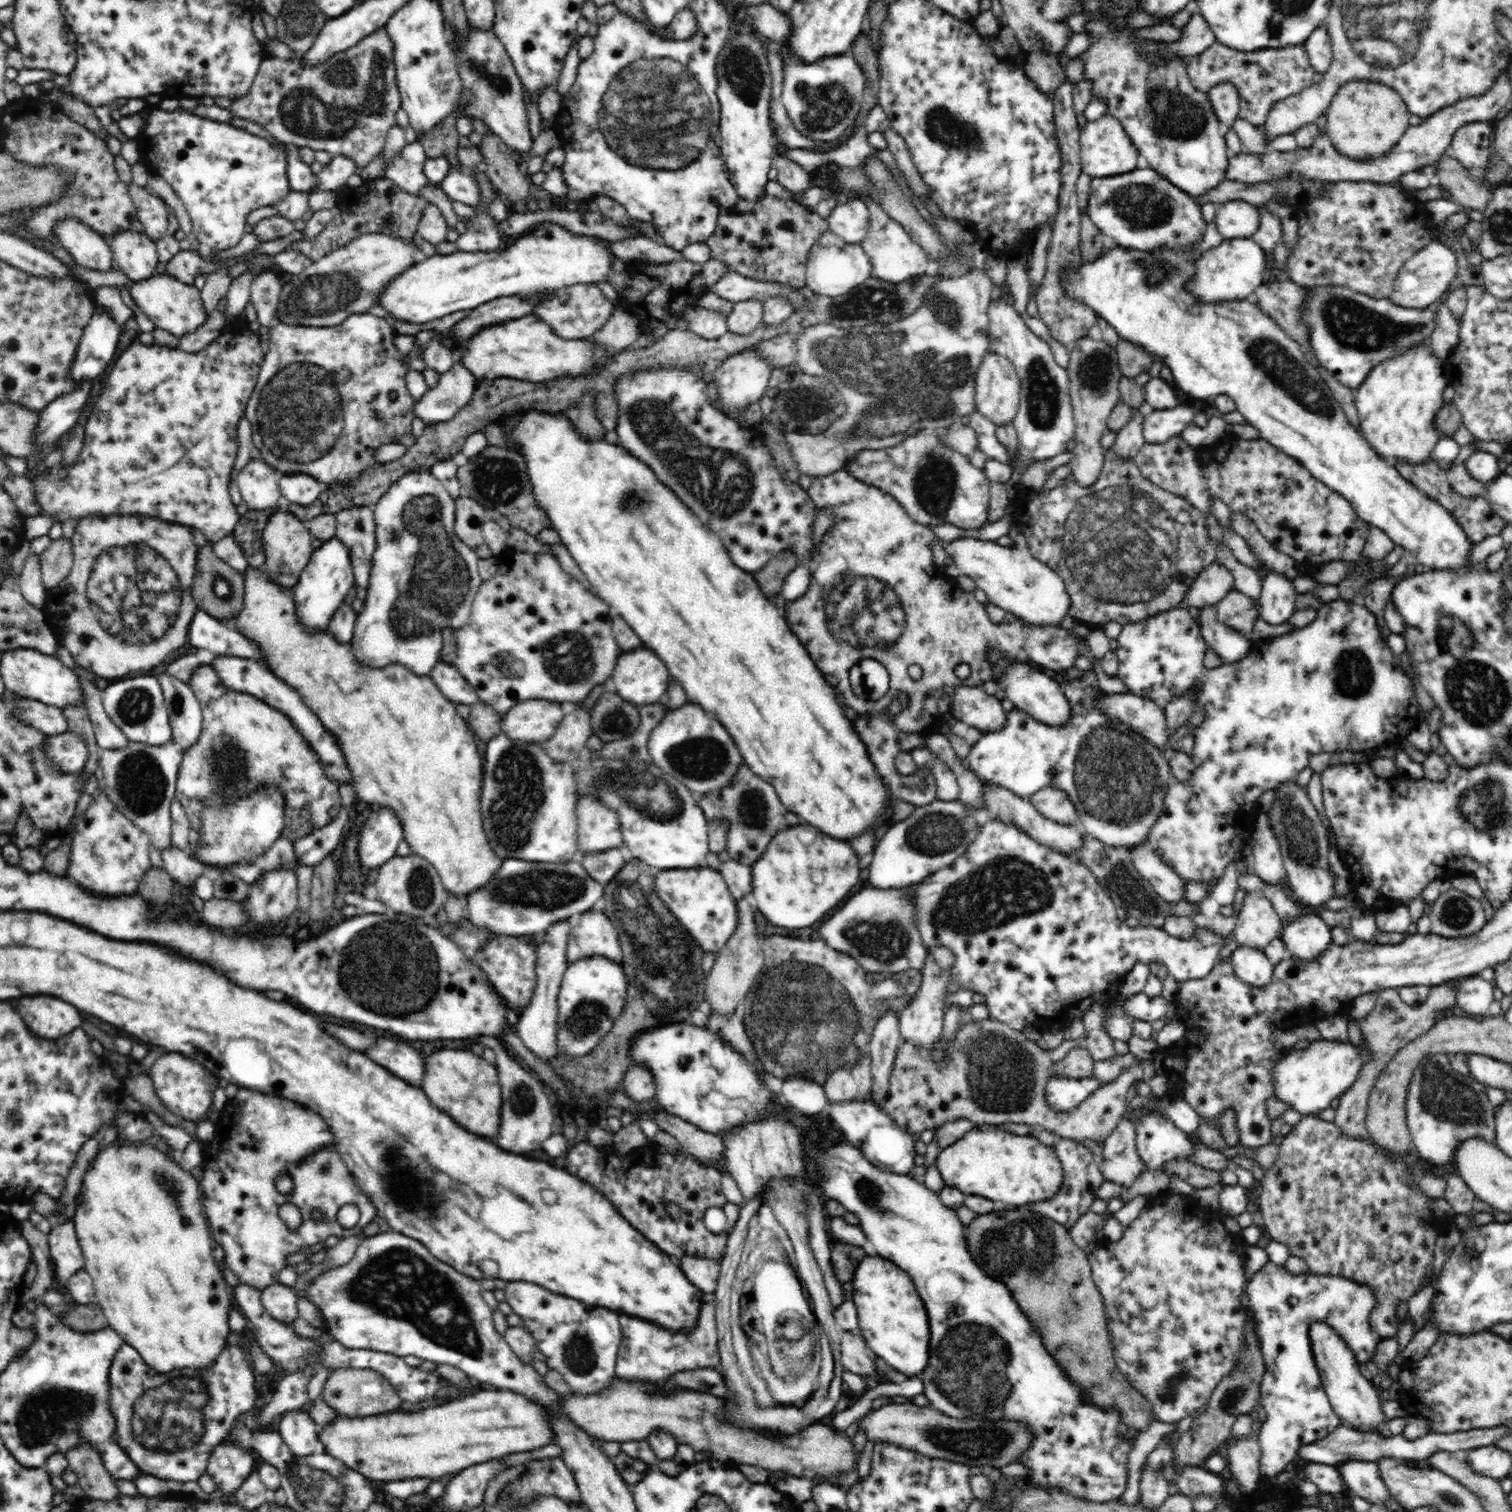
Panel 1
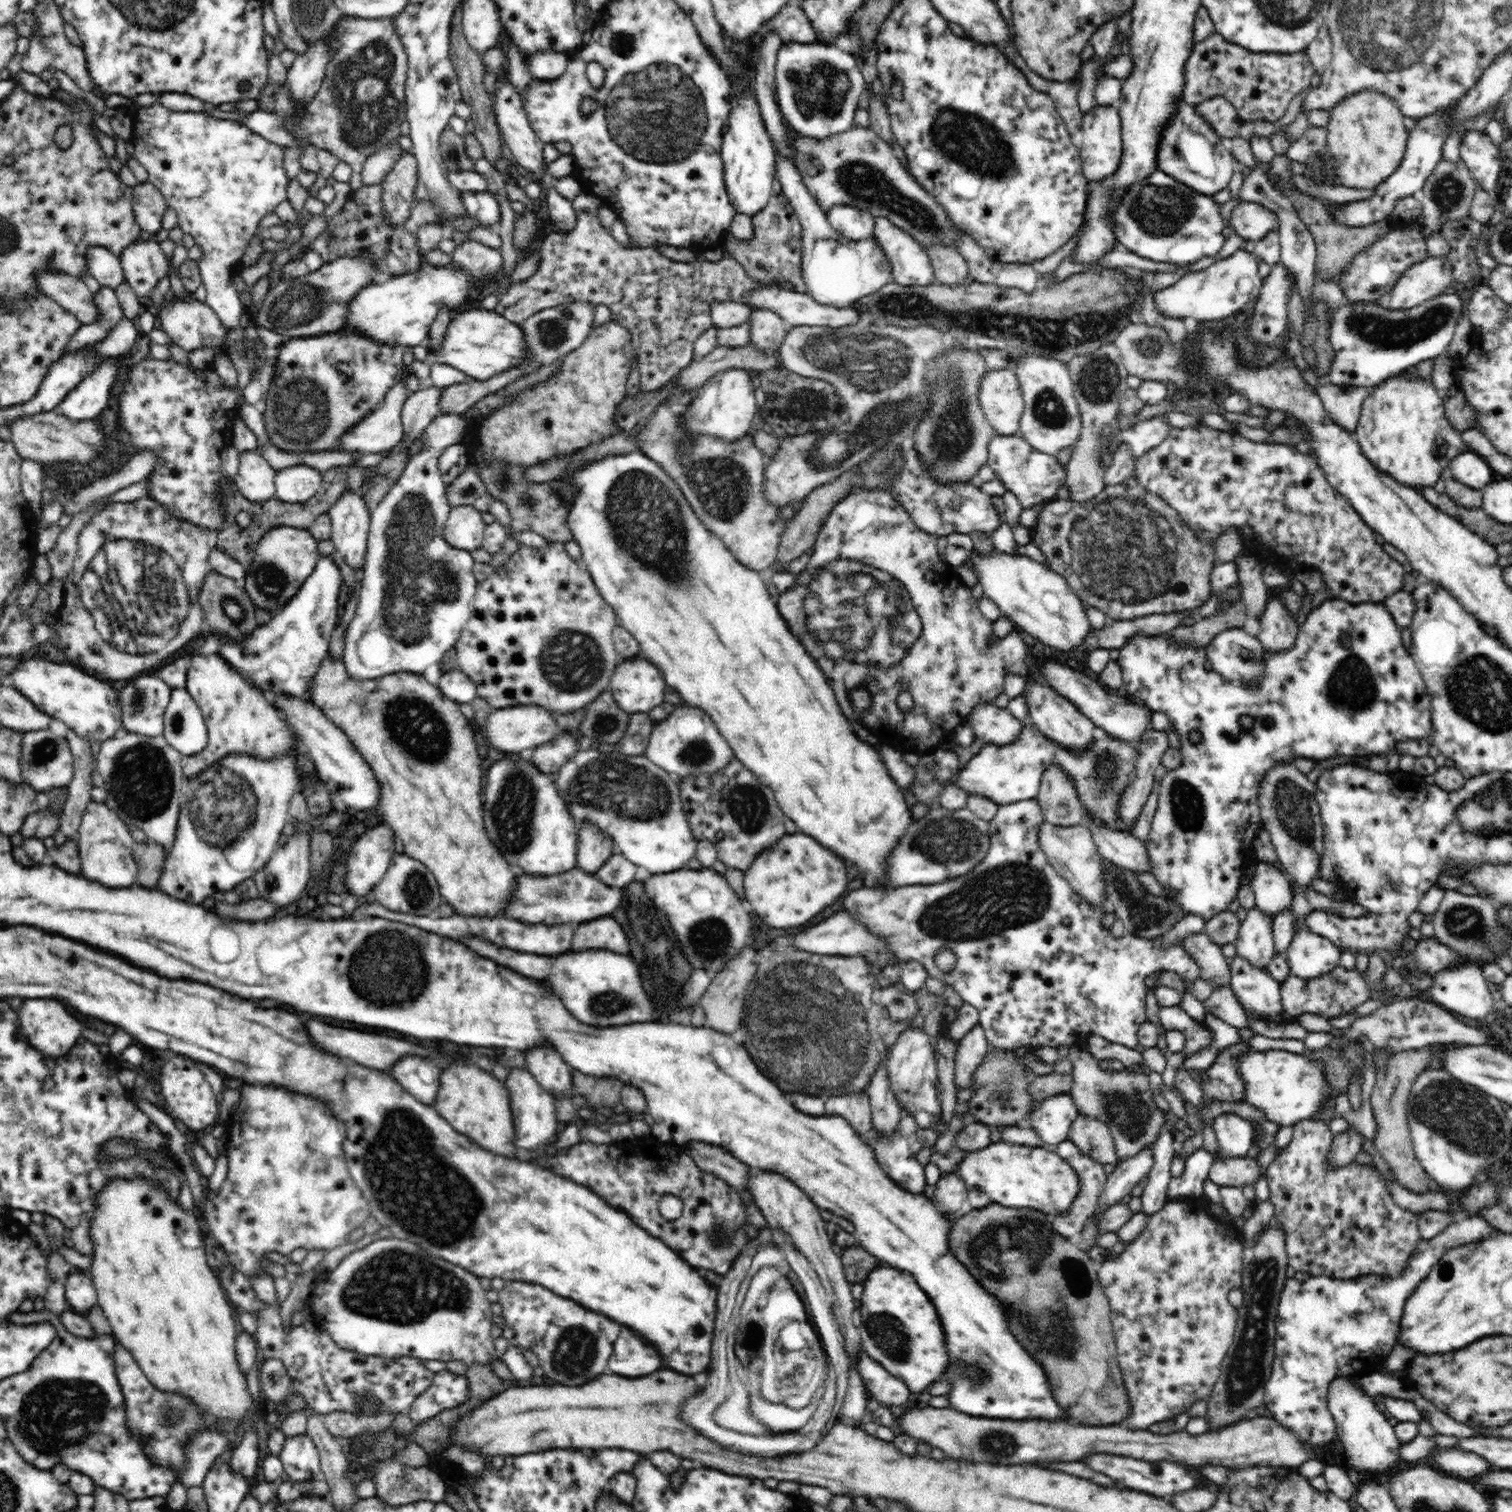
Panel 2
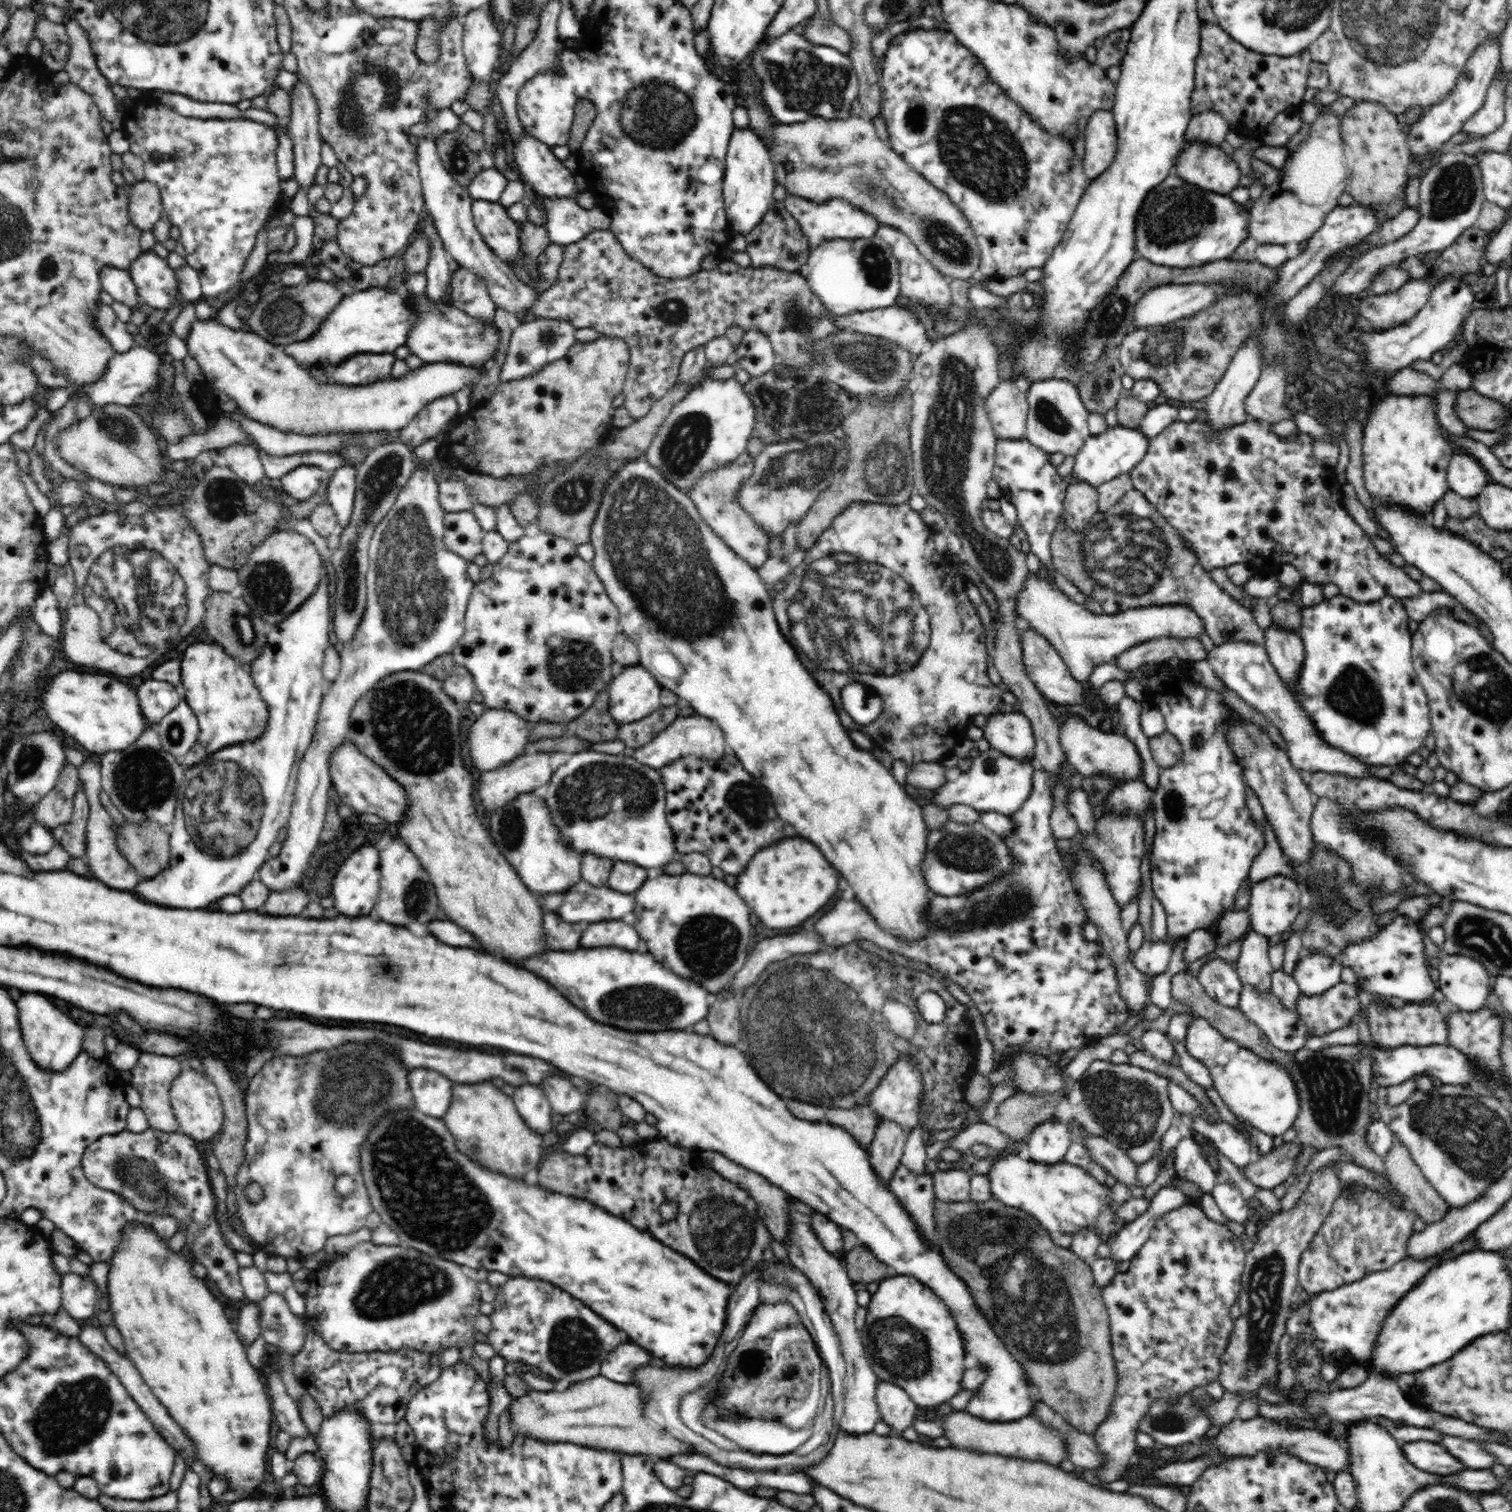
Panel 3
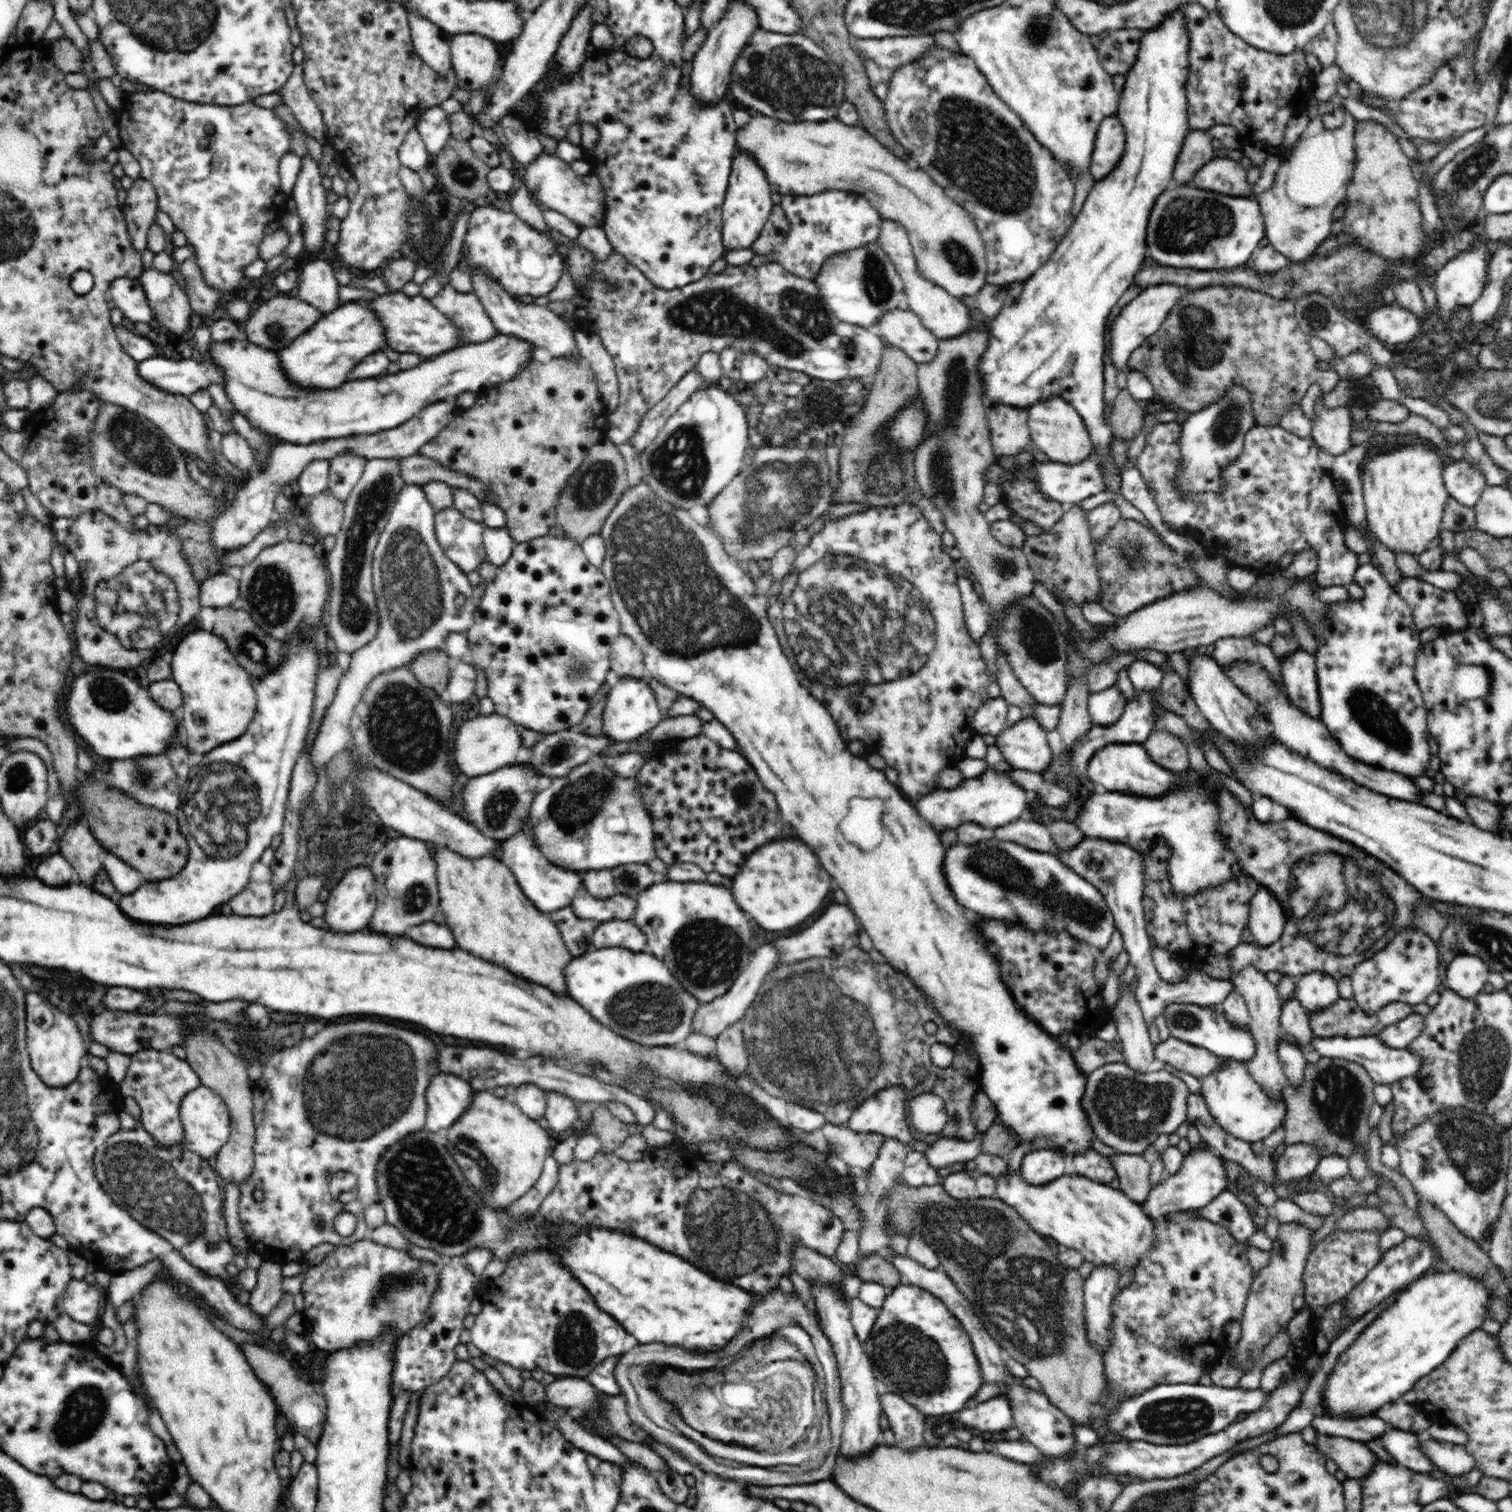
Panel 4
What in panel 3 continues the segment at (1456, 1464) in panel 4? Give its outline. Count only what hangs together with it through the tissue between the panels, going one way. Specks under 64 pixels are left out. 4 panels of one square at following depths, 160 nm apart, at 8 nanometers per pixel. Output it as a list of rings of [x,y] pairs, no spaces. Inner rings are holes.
[[[1444,1435],[1442,1444],[1454,1458],[1458,1458],[1464,1469],[1488,1470],[1495,1464],[1500,1464],[1491,1452],[1486,1452],[1477,1441],[1464,1440],[1453,1435]]]

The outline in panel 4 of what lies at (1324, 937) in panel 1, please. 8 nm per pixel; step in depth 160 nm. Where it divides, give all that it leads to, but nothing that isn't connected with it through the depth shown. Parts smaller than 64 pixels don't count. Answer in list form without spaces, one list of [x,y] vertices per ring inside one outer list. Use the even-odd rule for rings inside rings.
[[[1308,972],[1300,977],[1295,986],[1296,999],[1310,1014],[1324,1010],[1339,1000],[1338,981],[1325,972]]]

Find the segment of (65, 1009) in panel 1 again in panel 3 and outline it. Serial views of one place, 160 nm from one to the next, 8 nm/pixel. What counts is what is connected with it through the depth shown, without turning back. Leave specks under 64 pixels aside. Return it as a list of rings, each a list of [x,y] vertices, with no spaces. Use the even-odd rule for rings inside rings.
[[[32,992],[22,994],[18,1000],[18,1010],[20,1010],[20,1024],[26,1049],[40,1068],[52,1072],[64,1072],[83,1052],[84,1028],[66,1014],[62,1014],[48,998]]]

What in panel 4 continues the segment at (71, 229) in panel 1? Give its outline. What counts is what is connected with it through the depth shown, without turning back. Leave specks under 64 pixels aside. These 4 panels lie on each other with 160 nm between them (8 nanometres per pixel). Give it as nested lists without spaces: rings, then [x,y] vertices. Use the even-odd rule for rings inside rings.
[[[116,278],[110,284],[108,292],[115,306],[128,320],[148,323],[154,318],[140,279]]]

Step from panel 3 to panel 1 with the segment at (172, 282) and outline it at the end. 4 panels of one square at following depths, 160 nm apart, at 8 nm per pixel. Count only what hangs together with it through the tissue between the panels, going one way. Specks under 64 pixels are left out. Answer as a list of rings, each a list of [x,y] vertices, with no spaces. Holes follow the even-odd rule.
[[[126,230],[108,240],[114,266],[133,282],[146,280],[155,274],[159,256],[155,240],[135,231]]]

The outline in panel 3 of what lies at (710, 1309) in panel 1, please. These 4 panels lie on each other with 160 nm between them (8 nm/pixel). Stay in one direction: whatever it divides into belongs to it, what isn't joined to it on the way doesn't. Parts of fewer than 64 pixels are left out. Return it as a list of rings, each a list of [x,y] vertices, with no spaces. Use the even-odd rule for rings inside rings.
[[[622,1342],[618,1348],[614,1348],[614,1352],[602,1362],[602,1370],[600,1374],[606,1376],[608,1380],[616,1380],[618,1384],[626,1384],[626,1380],[632,1380],[632,1372],[640,1366],[650,1362],[652,1356],[634,1346],[634,1344],[626,1344]]]

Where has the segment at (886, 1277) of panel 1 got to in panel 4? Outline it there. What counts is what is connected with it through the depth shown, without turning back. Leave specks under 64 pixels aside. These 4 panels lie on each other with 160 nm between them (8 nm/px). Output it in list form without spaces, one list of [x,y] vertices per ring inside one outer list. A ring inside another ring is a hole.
[[[900,1284],[888,1291],[866,1347],[877,1379],[928,1418],[962,1410],[982,1386],[970,1335],[939,1298],[919,1286]]]

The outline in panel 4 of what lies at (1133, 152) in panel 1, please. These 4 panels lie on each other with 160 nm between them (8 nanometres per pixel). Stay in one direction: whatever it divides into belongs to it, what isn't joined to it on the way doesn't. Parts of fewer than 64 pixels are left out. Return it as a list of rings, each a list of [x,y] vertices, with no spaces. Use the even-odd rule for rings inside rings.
[[[1117,116],[1103,118],[1096,132],[1090,162],[1090,171],[1096,181],[1102,180],[1114,170],[1114,166],[1120,162],[1124,154],[1124,148],[1126,148],[1126,131],[1120,119]]]

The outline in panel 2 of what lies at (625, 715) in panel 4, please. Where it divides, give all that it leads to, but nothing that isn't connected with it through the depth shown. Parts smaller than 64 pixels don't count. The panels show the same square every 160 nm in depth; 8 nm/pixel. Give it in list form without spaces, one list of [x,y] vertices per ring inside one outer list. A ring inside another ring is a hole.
[[[639,654],[617,665],[609,690],[616,704],[632,715],[660,706],[666,685],[659,668]]]

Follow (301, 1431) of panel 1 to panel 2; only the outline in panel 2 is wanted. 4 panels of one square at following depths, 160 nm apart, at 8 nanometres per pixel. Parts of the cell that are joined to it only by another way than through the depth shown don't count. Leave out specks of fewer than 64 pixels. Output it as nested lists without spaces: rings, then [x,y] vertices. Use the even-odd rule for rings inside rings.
[[[306,1433],[287,1437],[279,1458],[284,1464],[285,1477],[292,1482],[311,1481],[321,1476],[318,1447]]]

